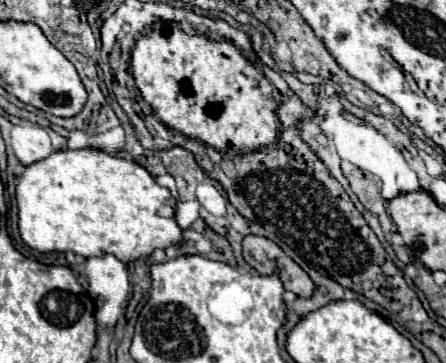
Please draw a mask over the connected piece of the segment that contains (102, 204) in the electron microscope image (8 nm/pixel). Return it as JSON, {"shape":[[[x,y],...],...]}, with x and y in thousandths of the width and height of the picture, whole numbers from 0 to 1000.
{"shape":[[[215,408],[130,413],[58,457],[36,501],[36,556],[45,650],[81,694],[170,694],[188,711],[256,700],[265,716],[296,722],[341,700],[350,683],[399,672],[408,656],[408,628],[395,606],[350,590],[368,556],[386,573],[395,567],[381,523],[354,512],[336,474],[300,441],[278,441]]]}

